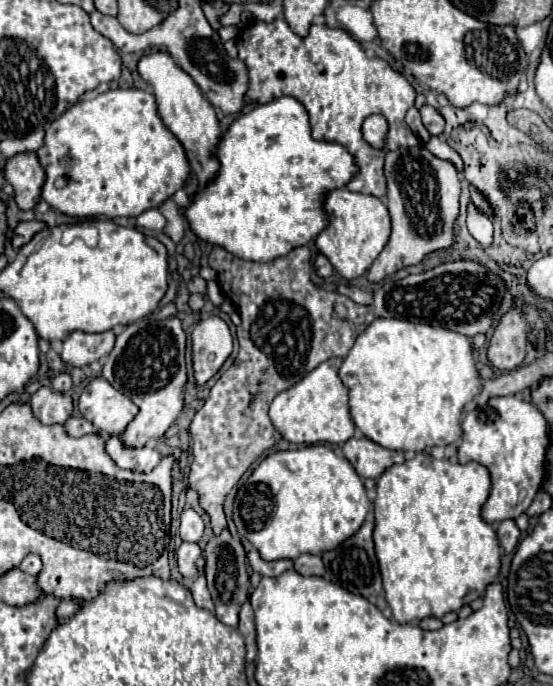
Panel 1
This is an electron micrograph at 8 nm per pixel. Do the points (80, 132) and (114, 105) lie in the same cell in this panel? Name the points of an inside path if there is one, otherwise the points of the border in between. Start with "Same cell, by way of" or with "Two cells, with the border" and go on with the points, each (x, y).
Same cell, by way of (98, 115)

